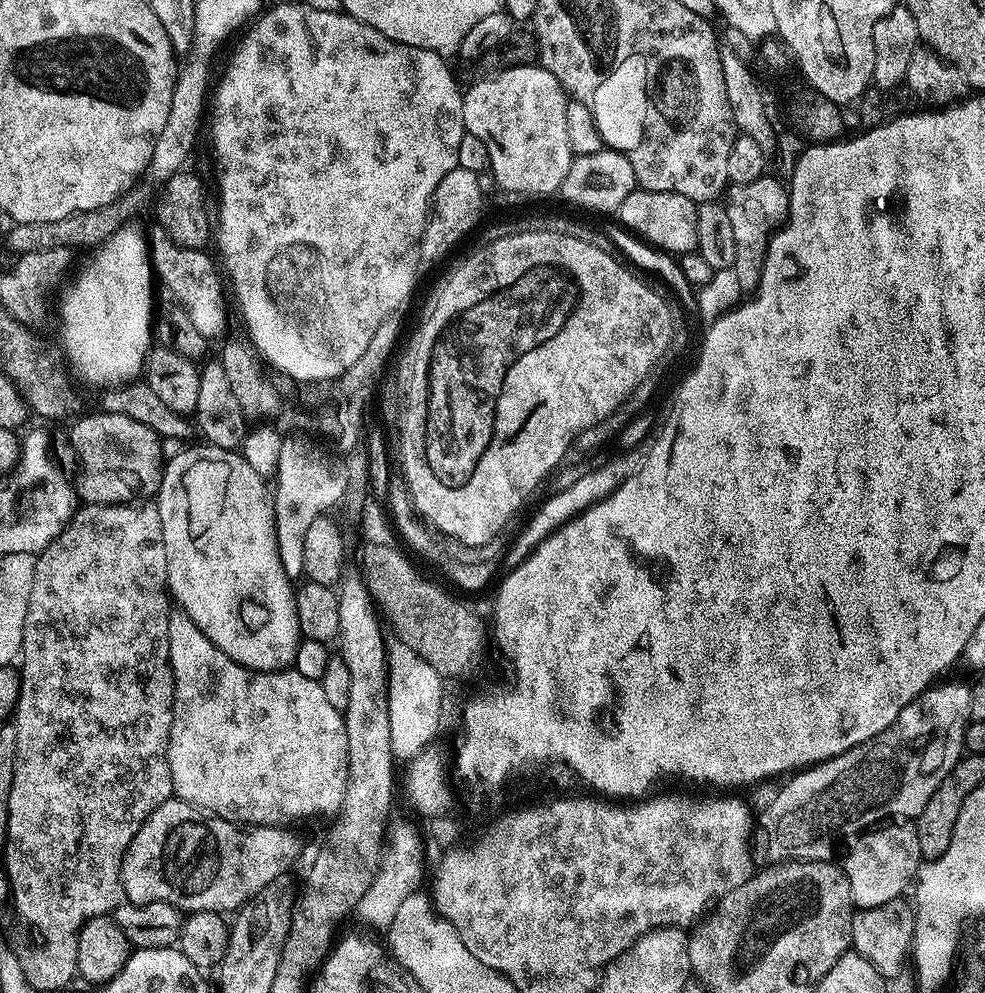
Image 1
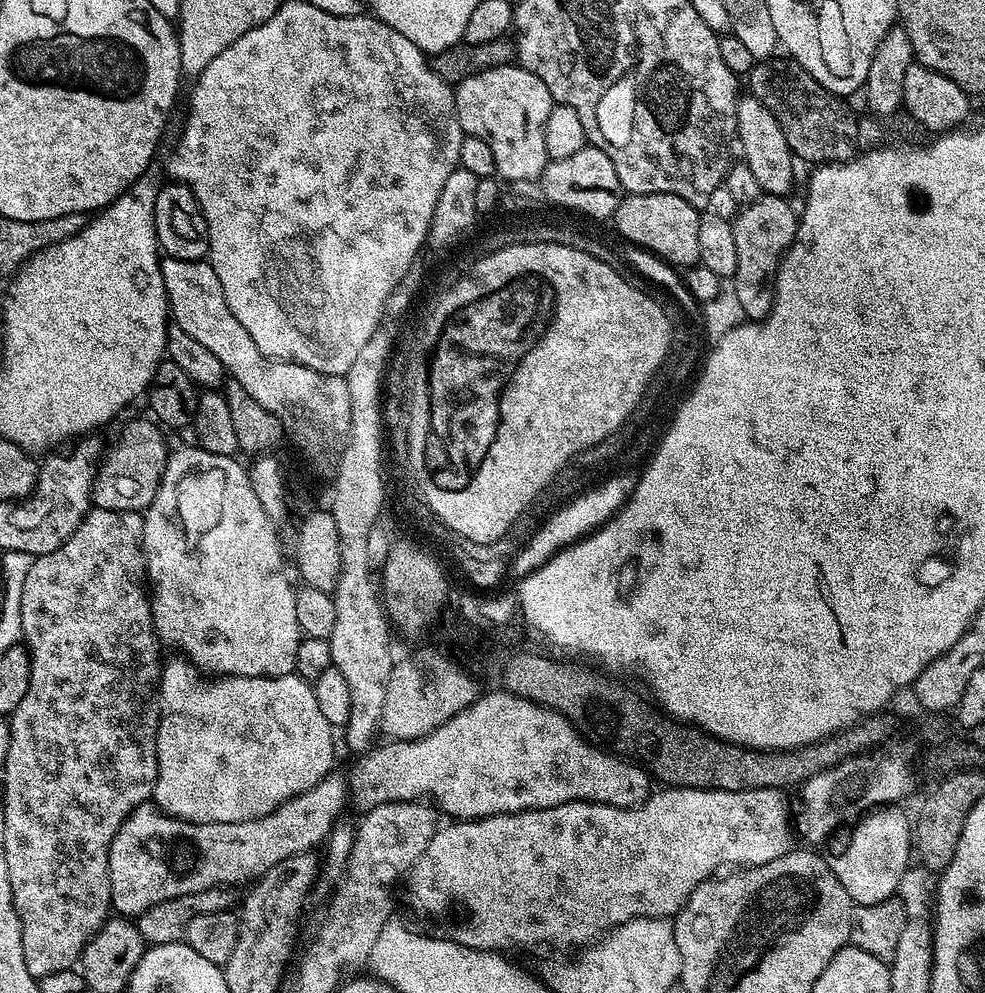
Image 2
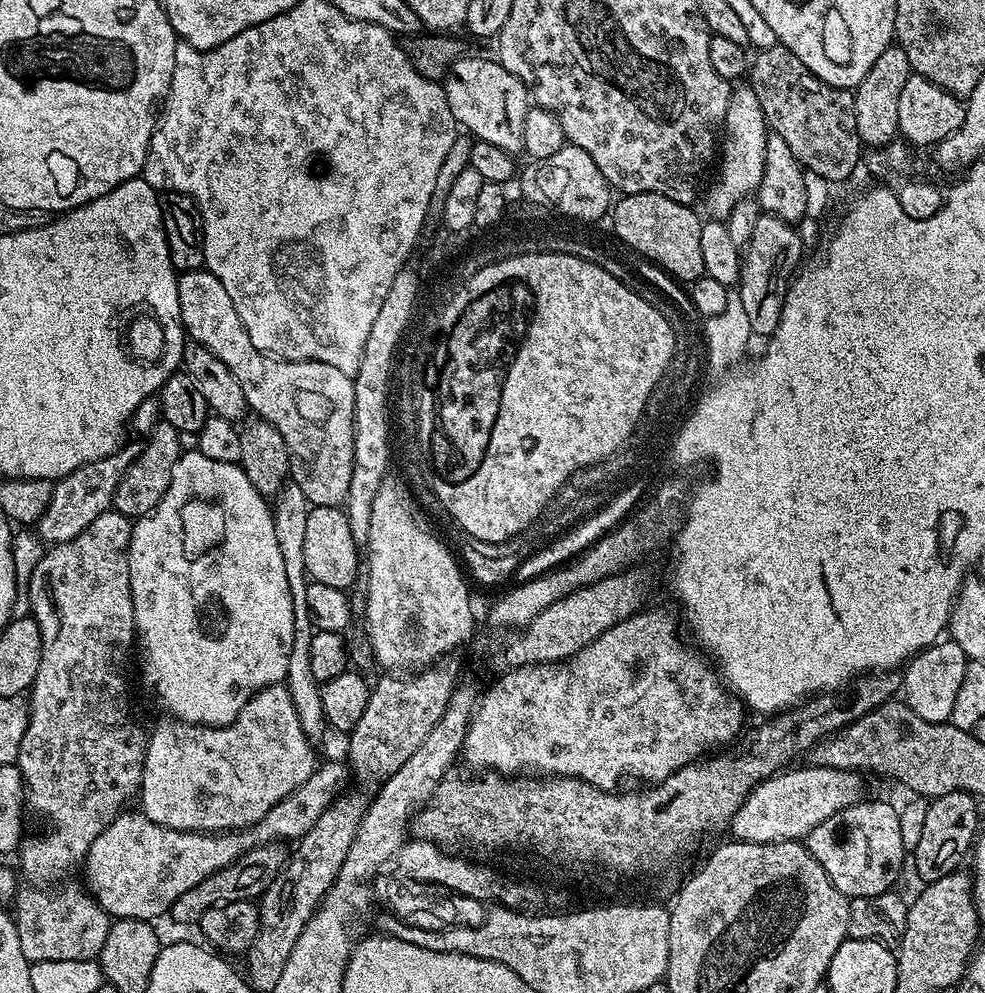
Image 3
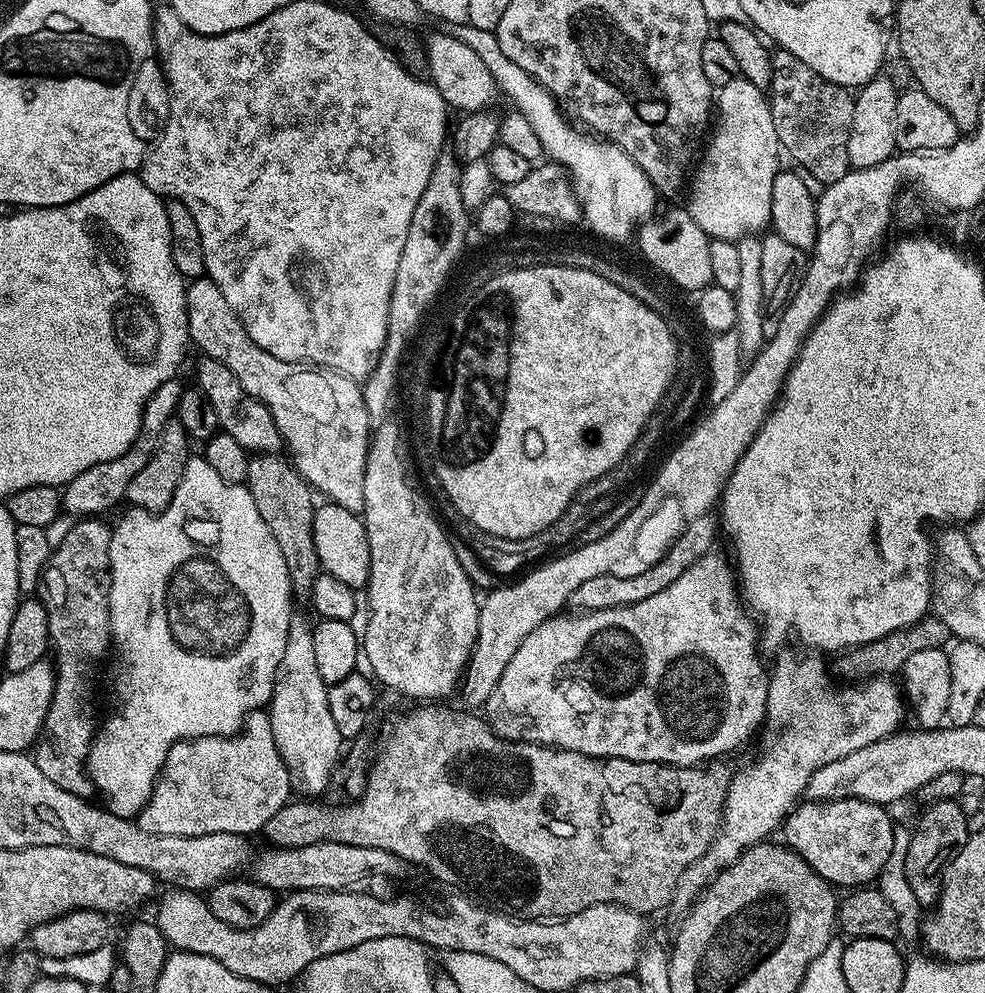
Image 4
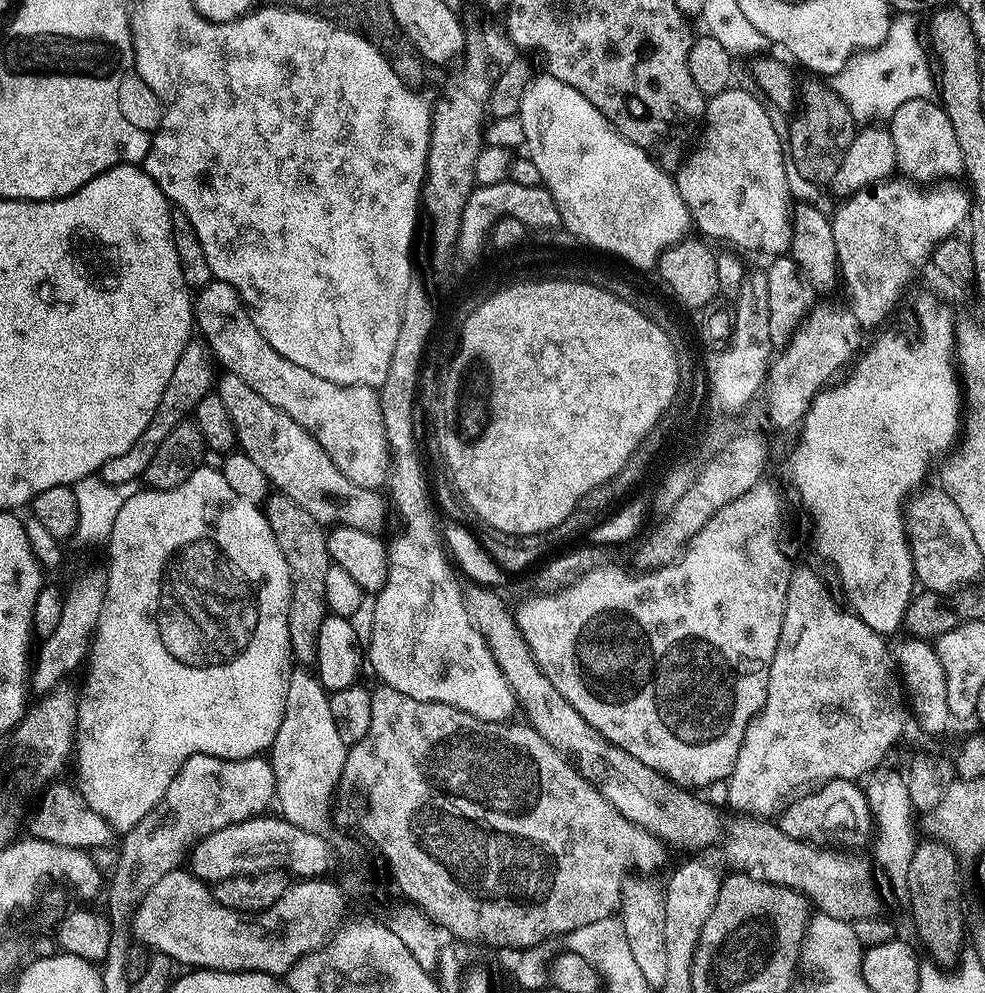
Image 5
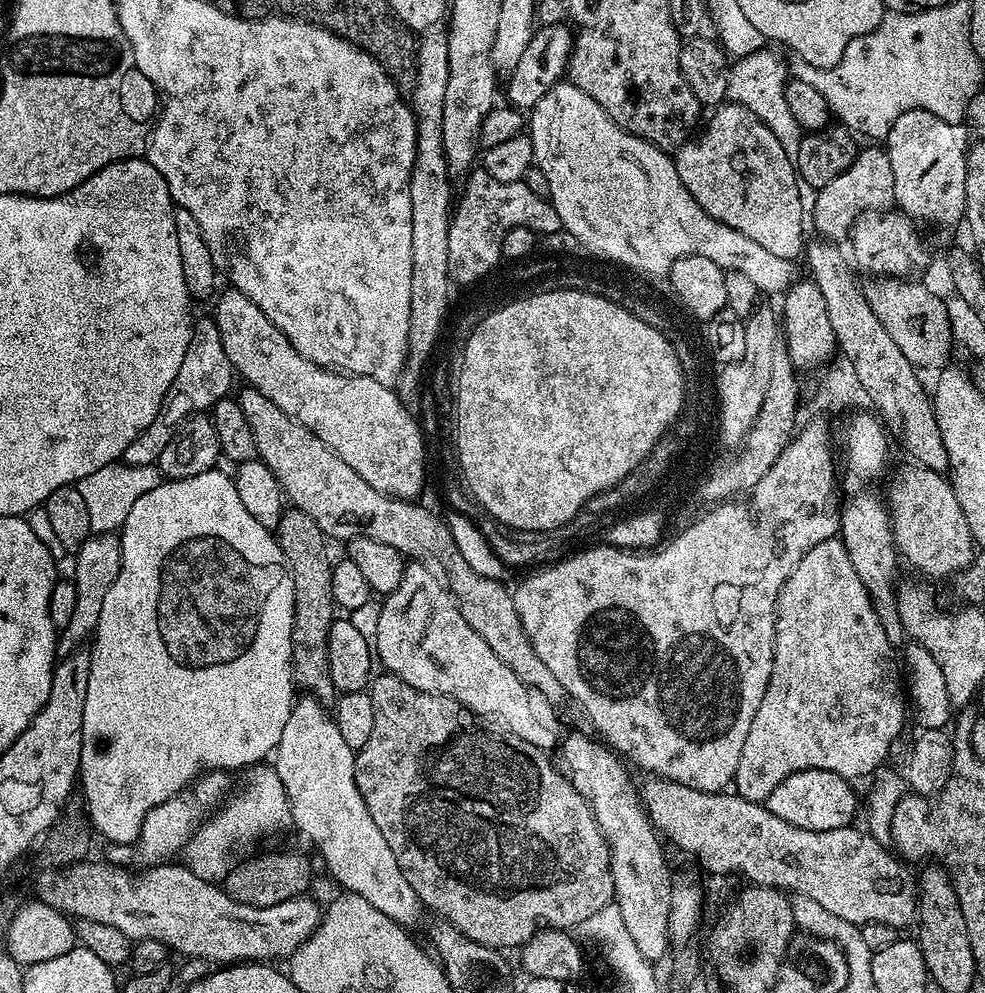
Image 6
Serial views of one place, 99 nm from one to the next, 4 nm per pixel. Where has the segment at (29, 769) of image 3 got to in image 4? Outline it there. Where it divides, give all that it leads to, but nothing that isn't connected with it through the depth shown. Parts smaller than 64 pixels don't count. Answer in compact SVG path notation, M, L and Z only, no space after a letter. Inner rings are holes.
M80 518L69 527L66 538L62 538L62 542L57 548L52 550L52 556L48 559L48 564L44 568L42 577L42 599L46 606L46 614L48 615L48 638L50 641L51 651L56 652L56 660L54 659L54 667L56 669L56 689L54 690L54 698L50 702L50 710L44 719L44 727L42 735L39 737L38 743L34 748L34 759L38 770L42 770L42 774L46 774L46 778L50 778L50 782L54 782L58 786L62 786L62 790L68 790L70 794L75 796L83 796L85 798L93 795L92 780L88 776L88 751L92 749L92 741L98 731L98 719L96 720L96 671L100 668L100 663L104 660L104 655L109 655L110 645L112 643L112 631L110 630L110 582L112 581L112 571L110 570L110 542L112 541L112 528L103 524L100 518Z

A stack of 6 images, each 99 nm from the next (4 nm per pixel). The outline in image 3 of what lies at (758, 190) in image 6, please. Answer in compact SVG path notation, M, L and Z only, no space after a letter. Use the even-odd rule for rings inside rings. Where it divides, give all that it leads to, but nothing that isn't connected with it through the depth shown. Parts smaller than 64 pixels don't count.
M742 84L735 87L722 129L720 178L708 192L709 215L713 219L727 219L736 203L751 197L759 189L762 174L765 173L766 142L769 135L770 129L765 122L765 114L762 113L762 106L759 105L758 96L751 85Z

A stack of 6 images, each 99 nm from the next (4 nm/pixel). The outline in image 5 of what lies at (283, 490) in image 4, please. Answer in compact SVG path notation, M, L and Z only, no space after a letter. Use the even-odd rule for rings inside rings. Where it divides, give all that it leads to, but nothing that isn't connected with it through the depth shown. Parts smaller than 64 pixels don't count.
M272 494L263 501L262 511L264 516L270 522L270 530L274 530L274 538L278 542L278 546L282 550L282 558L286 558L286 566L290 566L290 578L292 579L292 593L290 594L290 610L288 611L288 633L290 634L290 646L292 647L293 657L301 665L312 666L316 663L316 639L318 638L318 630L322 626L325 616L329 615L328 606L325 604L326 598L326 570L330 563L328 554L328 538L325 529L314 518L310 518L310 514L306 514L306 510L302 510L302 506L298 506L298 502L294 502L290 498L281 494Z

